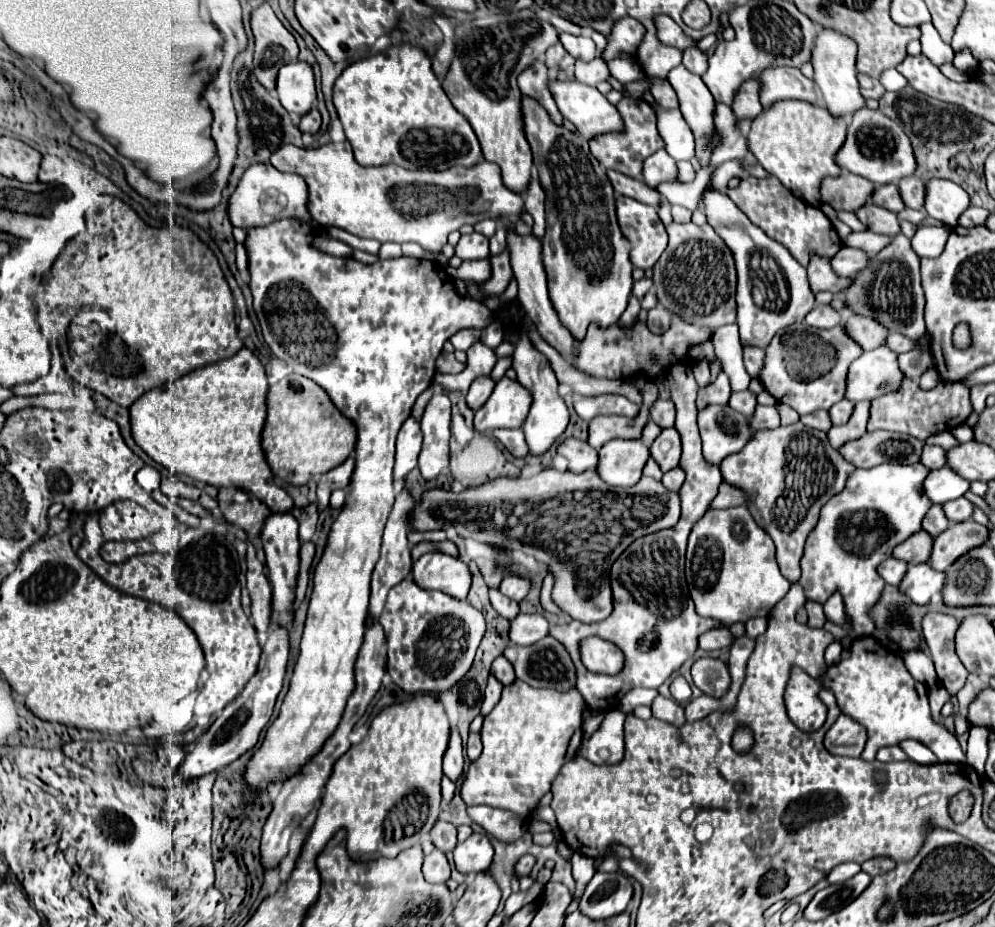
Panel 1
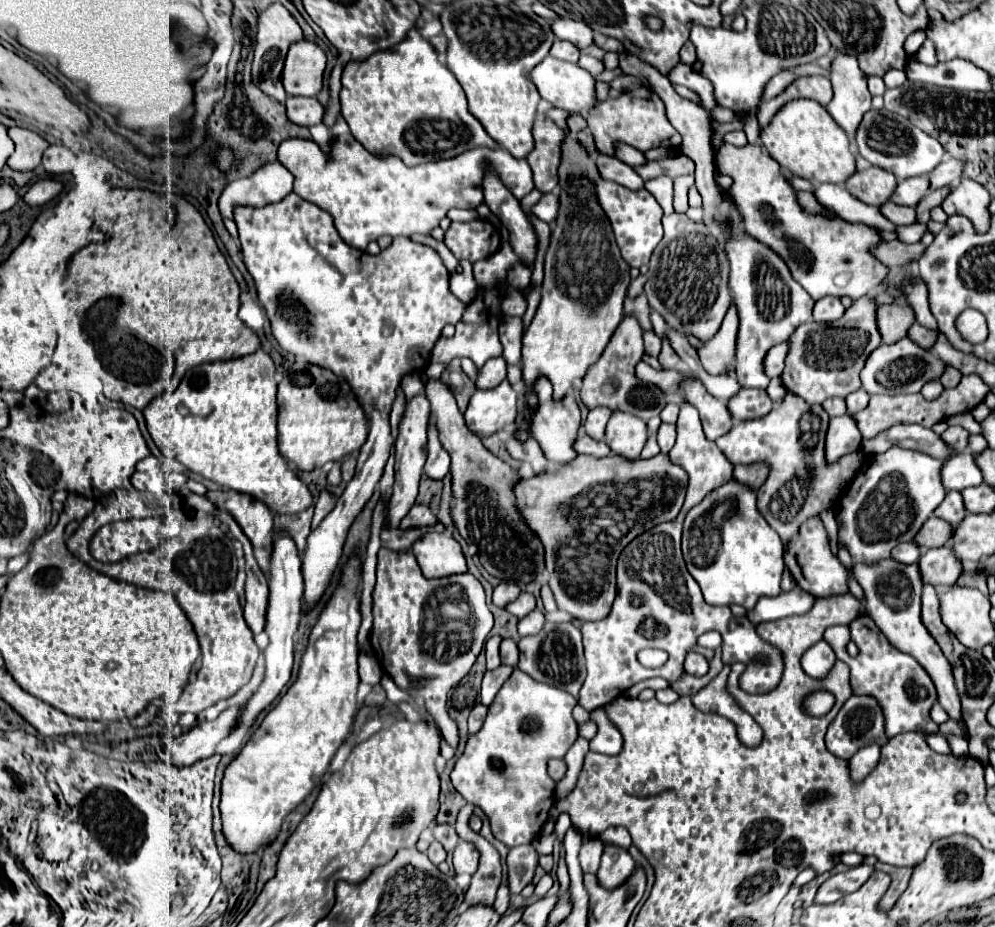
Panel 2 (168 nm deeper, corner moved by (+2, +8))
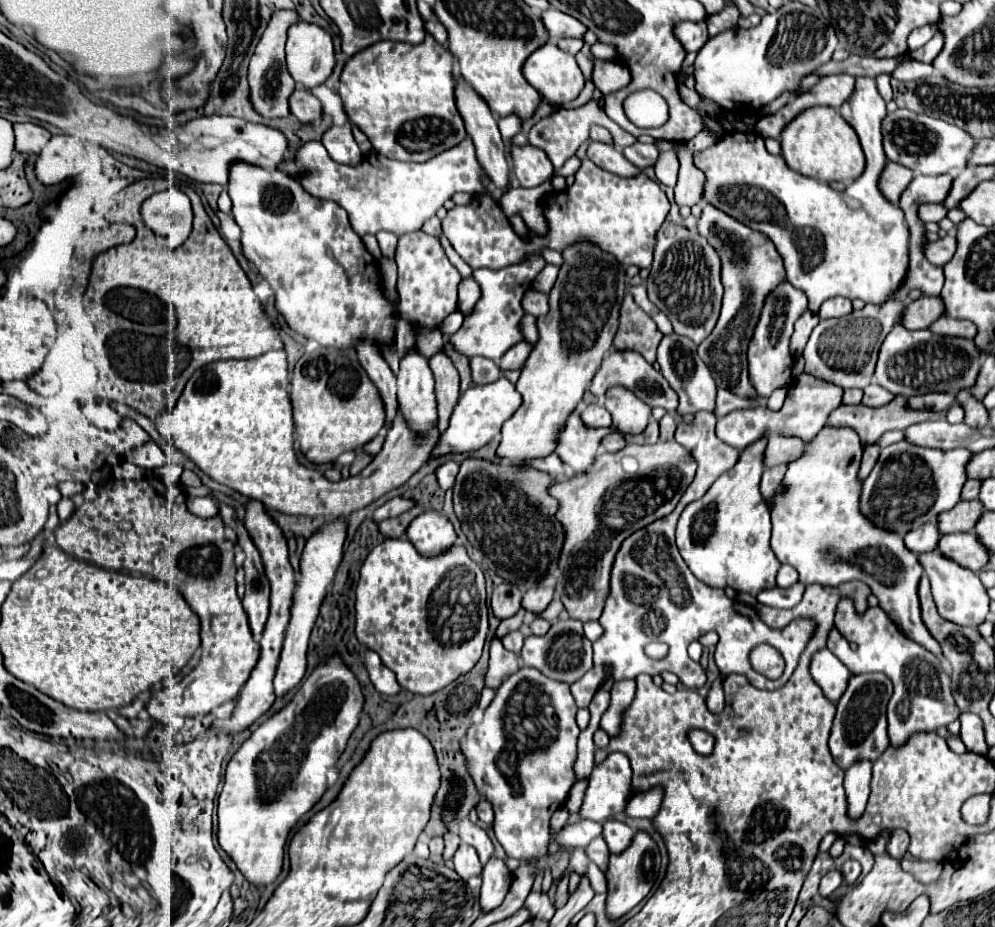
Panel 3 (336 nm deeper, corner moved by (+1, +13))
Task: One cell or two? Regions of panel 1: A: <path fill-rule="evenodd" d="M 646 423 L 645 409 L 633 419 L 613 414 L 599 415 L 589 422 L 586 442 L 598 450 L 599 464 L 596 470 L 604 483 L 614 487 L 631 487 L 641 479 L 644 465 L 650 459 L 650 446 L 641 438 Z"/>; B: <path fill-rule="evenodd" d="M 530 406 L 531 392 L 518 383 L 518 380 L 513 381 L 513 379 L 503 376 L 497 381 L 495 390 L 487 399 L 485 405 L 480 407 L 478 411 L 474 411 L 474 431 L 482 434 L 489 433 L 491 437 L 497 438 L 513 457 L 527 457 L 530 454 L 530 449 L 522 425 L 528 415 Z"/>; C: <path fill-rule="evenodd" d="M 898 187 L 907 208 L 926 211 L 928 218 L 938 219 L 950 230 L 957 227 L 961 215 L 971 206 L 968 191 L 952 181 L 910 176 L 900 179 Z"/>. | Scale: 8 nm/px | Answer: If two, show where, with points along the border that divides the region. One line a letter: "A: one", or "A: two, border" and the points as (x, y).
A: two, border (640, 438), (612, 438), (597, 449)
B: two, border (521, 428), (496, 428), (490, 434)
C: two, border (926, 179), (923, 200), (924, 209)

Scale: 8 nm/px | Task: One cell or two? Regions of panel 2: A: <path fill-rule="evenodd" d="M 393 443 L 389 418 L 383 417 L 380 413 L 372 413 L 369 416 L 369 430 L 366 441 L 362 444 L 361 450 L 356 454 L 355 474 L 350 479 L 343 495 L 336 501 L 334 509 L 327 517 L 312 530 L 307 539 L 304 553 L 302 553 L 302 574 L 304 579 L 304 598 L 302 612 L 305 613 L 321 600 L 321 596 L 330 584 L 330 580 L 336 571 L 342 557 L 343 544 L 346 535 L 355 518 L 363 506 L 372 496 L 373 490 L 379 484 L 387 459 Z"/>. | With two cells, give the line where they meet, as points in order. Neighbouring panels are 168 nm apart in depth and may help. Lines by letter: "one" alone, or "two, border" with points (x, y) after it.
A: one

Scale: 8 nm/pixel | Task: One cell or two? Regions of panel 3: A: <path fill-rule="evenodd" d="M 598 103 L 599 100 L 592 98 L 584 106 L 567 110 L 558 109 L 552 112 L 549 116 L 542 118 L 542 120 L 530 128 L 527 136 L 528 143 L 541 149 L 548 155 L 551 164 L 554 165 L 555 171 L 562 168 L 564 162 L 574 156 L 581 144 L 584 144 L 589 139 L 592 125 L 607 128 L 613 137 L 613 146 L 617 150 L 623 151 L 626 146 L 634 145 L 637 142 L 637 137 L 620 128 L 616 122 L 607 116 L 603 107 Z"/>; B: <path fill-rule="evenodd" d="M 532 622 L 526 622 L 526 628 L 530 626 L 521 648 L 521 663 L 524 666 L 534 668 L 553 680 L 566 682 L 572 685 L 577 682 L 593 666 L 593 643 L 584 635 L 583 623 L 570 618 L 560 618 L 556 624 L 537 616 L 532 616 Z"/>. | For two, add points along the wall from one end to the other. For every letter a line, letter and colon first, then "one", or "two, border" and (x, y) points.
A: one
B: two, border (550, 629), (543, 635), (528, 633)

